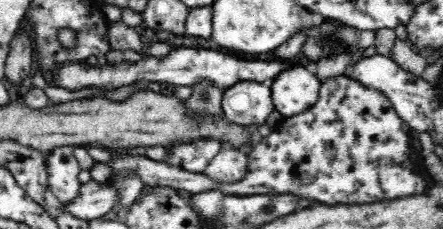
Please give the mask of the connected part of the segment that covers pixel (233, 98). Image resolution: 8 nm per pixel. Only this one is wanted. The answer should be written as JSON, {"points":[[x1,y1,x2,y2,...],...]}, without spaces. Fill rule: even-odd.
{"points":[[241,81,229,87,222,95,222,109,233,123,254,128,266,123,267,118,276,111,271,85,257,81]]}

